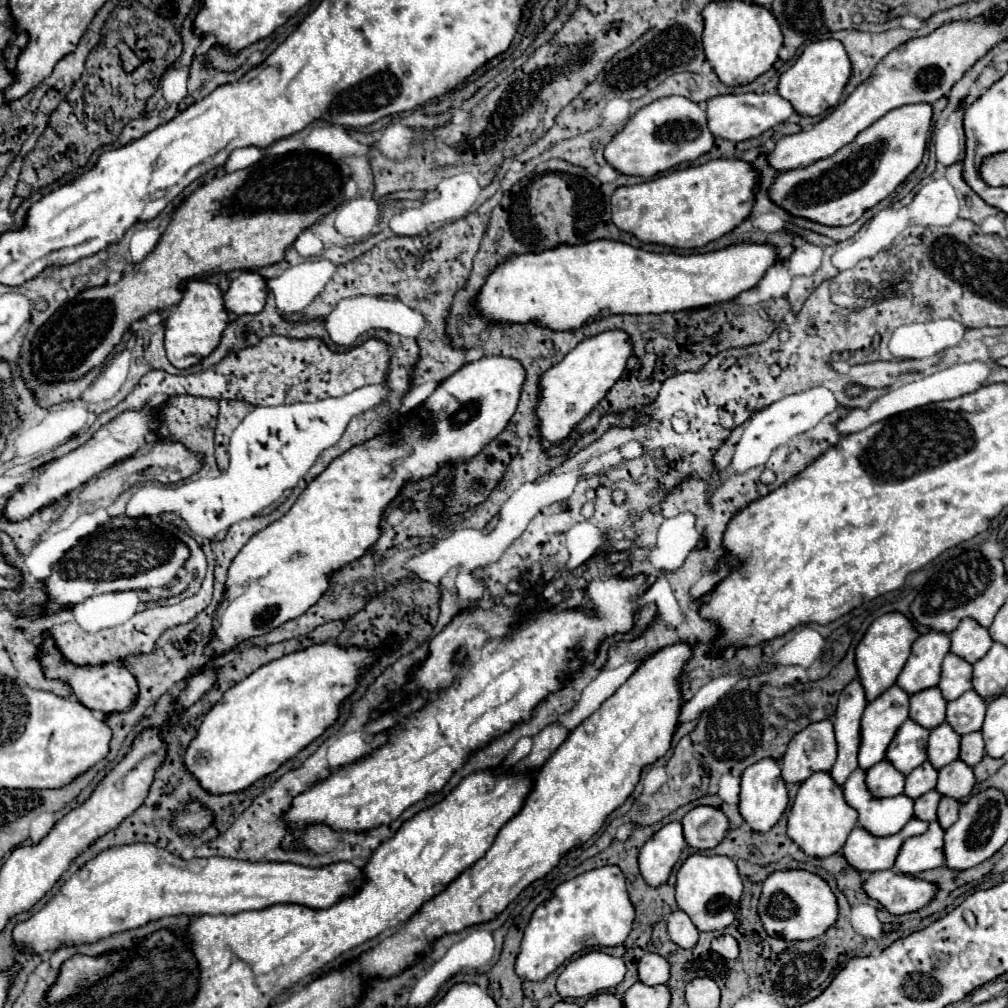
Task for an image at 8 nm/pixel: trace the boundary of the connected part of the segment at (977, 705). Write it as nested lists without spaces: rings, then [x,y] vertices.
[[[968,690],[948,704],[946,722],[952,724],[952,728],[958,734],[968,734],[982,728],[984,714],[986,714],[986,700],[976,690]]]

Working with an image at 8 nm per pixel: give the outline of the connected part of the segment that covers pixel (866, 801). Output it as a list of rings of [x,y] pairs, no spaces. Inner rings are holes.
[[[856,768],[842,786],[844,798],[858,810],[858,824],[868,828],[874,836],[892,836],[900,832],[914,816],[914,800],[906,794],[892,798],[878,798],[866,788],[866,774]]]

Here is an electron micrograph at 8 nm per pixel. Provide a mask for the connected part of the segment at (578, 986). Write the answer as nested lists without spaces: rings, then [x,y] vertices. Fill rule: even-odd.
[[[588,952],[572,960],[558,976],[556,990],[562,998],[582,998],[618,986],[624,980],[626,966],[622,958]]]

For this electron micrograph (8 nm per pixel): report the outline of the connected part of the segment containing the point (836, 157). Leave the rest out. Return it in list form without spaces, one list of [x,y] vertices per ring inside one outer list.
[[[908,104],[900,106],[896,110],[890,110],[880,120],[876,120],[872,126],[868,126],[864,132],[860,132],[850,144],[840,148],[830,158],[818,160],[810,164],[808,168],[782,172],[776,176],[774,184],[768,188],[768,198],[786,210],[790,216],[808,218],[812,222],[824,224],[824,226],[850,226],[854,224],[868,208],[882,202],[886,196],[890,196],[900,182],[906,180],[910,172],[914,172],[924,156],[926,148],[926,136],[932,122],[932,106],[930,104]]]

